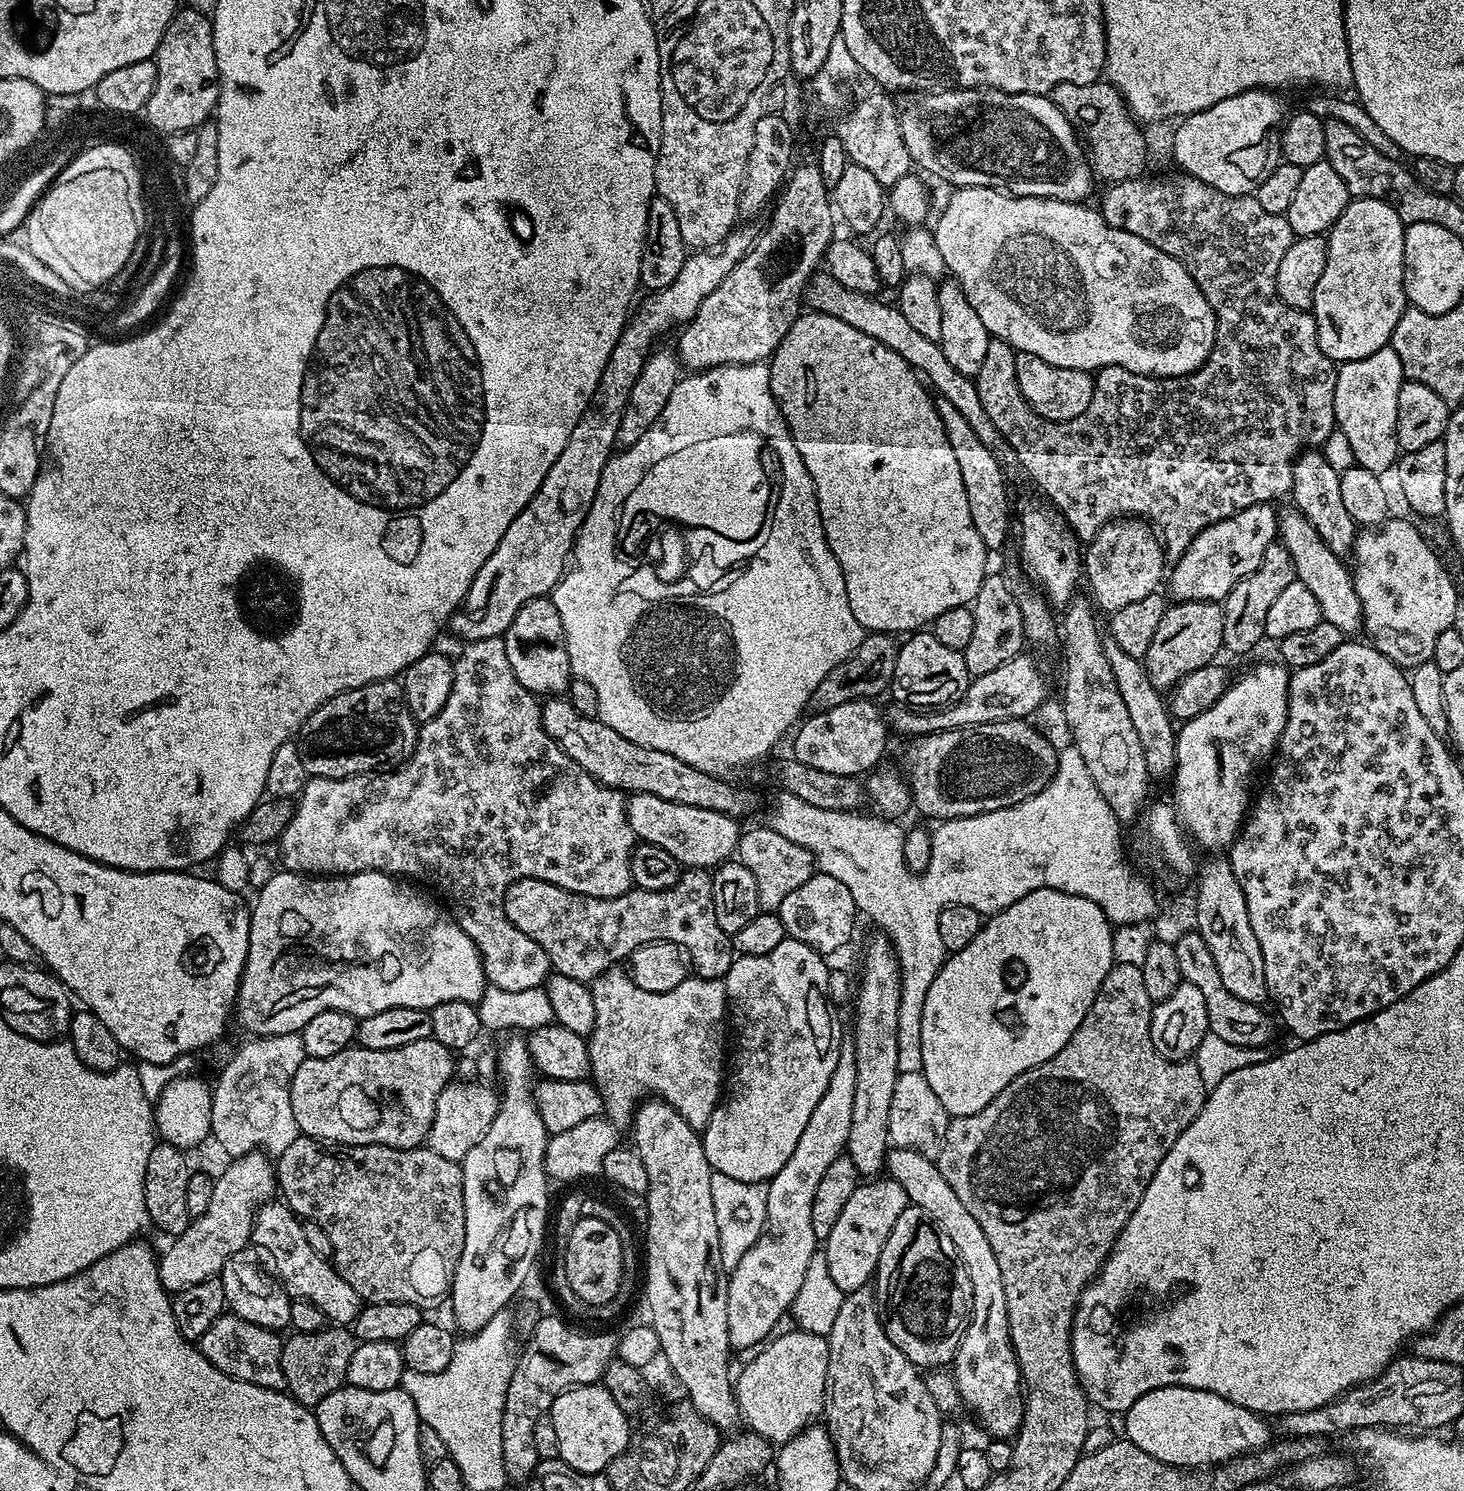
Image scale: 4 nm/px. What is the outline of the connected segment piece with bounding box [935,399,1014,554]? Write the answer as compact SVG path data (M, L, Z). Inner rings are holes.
M937 399L935 401L938 418L942 418L942 426L946 430L946 438L954 450L954 458L958 461L958 471L962 473L962 486L966 486L966 502L970 502L970 519L974 522L974 530L978 530L978 538L982 538L984 547L989 553L996 551L1008 540L1008 531L1014 528L1014 508L1008 505L1008 484L1004 481L1005 469L1000 460L986 446L982 446L978 434L970 427L970 422L962 418L962 413L951 402Z

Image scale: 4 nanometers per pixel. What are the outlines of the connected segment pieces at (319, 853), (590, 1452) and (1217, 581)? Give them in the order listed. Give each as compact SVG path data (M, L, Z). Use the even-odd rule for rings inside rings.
M499 636L482 638L465 643L461 648L464 649L461 650L460 657L457 655L454 660L454 686L450 686L450 698L446 698L446 706L442 706L437 716L419 725L416 750L405 764L379 774L347 776L337 780L314 776L306 781L295 801L296 809L290 818L290 826L286 826L278 841L280 860L284 863L281 865L287 871L317 878L352 876L355 872L386 872L390 876L407 878L420 886L429 884L437 892L435 895L446 905L452 919L458 922L460 929L474 942L484 967L485 981L491 987L502 990L530 990L541 987L549 977L548 955L542 950L542 946L538 946L538 942L526 938L526 934L522 934L522 930L518 930L518 926L514 926L510 918L506 918L504 895L508 887L519 880L541 880L564 888L568 892L596 896L600 900L621 896L633 887L630 858L638 841L634 830L630 830L625 793L619 792L617 788L608 788L598 783L594 777L586 774L586 770L582 770L582 766L578 766L578 762L571 760L554 743L550 734L546 734L540 721L541 705L537 697L527 692L522 682L518 682L518 678L514 678L514 670L510 670L510 662L506 659L506 646L503 639Z
M603 1383L579 1384L576 1388L567 1388L554 1398L550 1415L554 1422L554 1431L560 1432L558 1450L564 1448L559 1458L568 1456L565 1463L572 1460L569 1466L576 1464L574 1470L578 1472L593 1468L596 1474L603 1473L610 1461L628 1449L629 1417L618 1406L618 1402L610 1398L610 1390L606 1390Z
M1271 503L1255 504L1222 522L1214 522L1190 542L1190 546L1171 565L1170 580L1172 576L1172 596L1173 601L1181 600L1211 600L1213 602L1223 601L1225 596L1230 594L1230 590L1242 578L1254 574L1262 562L1262 554L1266 554L1266 546L1270 546L1278 536L1278 512Z

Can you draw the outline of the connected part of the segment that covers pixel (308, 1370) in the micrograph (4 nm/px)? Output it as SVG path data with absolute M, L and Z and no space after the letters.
M325 1326L318 1332L292 1332L289 1337L289 1340L285 1339L282 1343L282 1374L288 1395L299 1404L315 1406L322 1402L322 1398L326 1398L326 1394L334 1394L334 1390L345 1387L346 1366L350 1366L350 1358L358 1343L347 1327Z

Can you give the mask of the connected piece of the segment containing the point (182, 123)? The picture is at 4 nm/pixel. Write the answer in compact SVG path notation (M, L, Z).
M187 6L166 26L155 57L158 78L154 94L150 94L143 115L148 116L147 127L160 134L191 132L209 123L220 97L218 62L212 45L212 21L205 13Z

